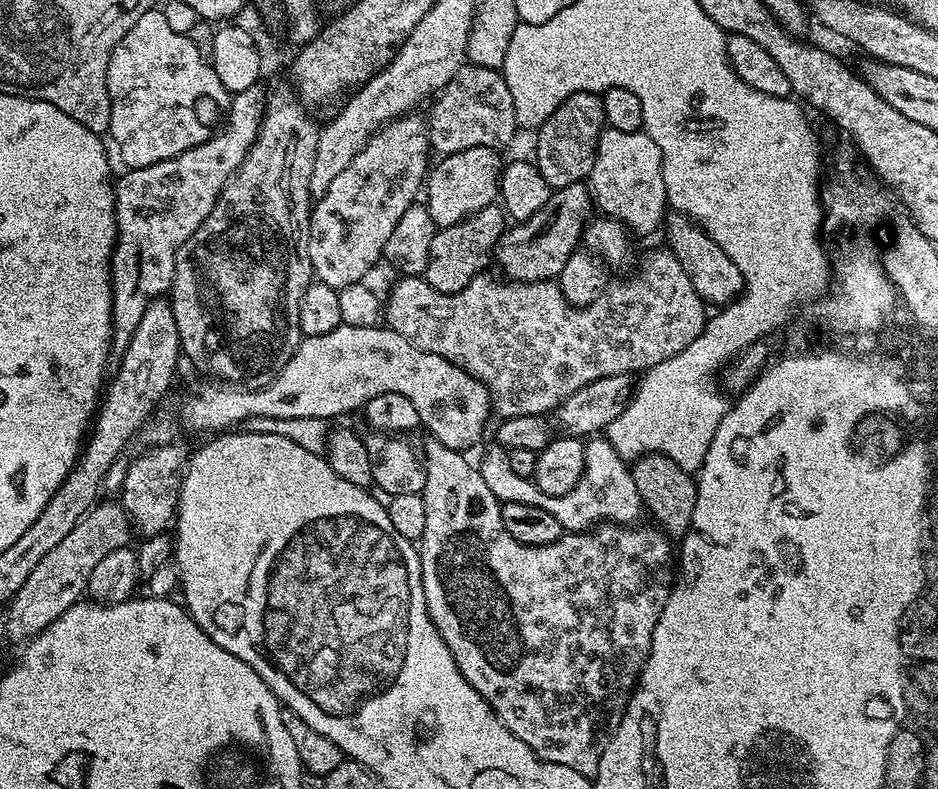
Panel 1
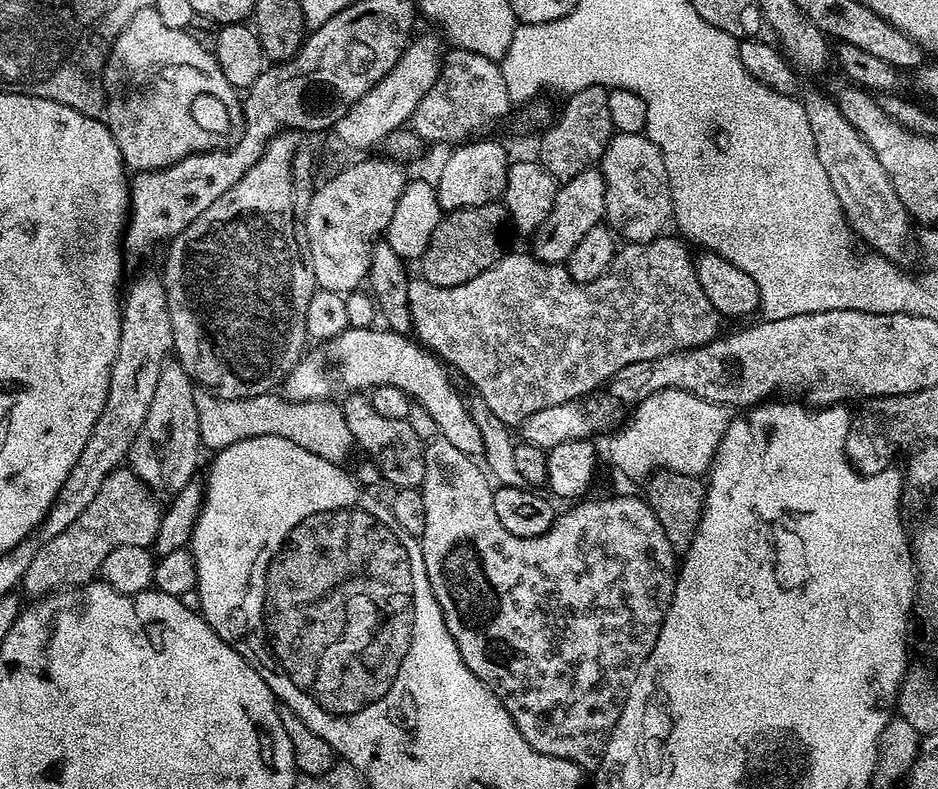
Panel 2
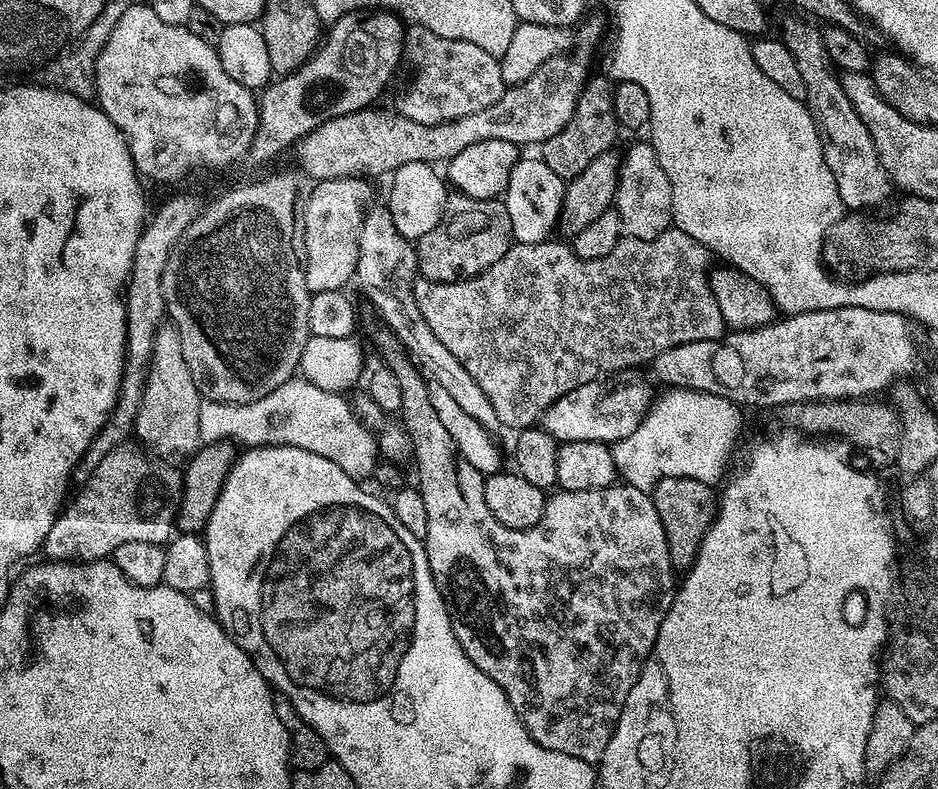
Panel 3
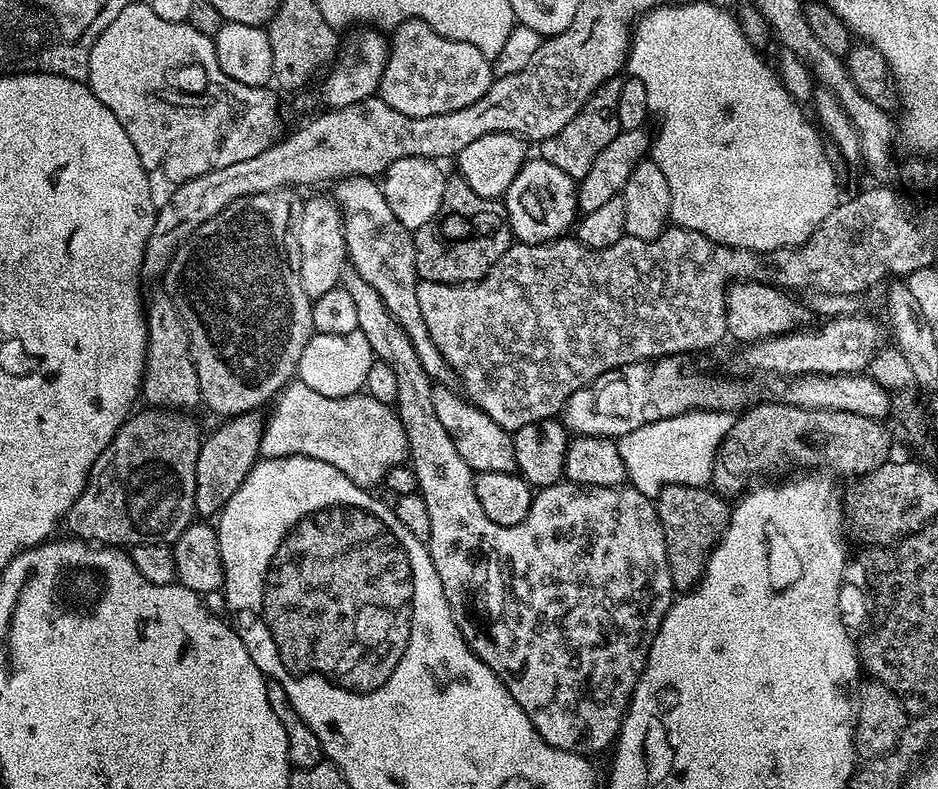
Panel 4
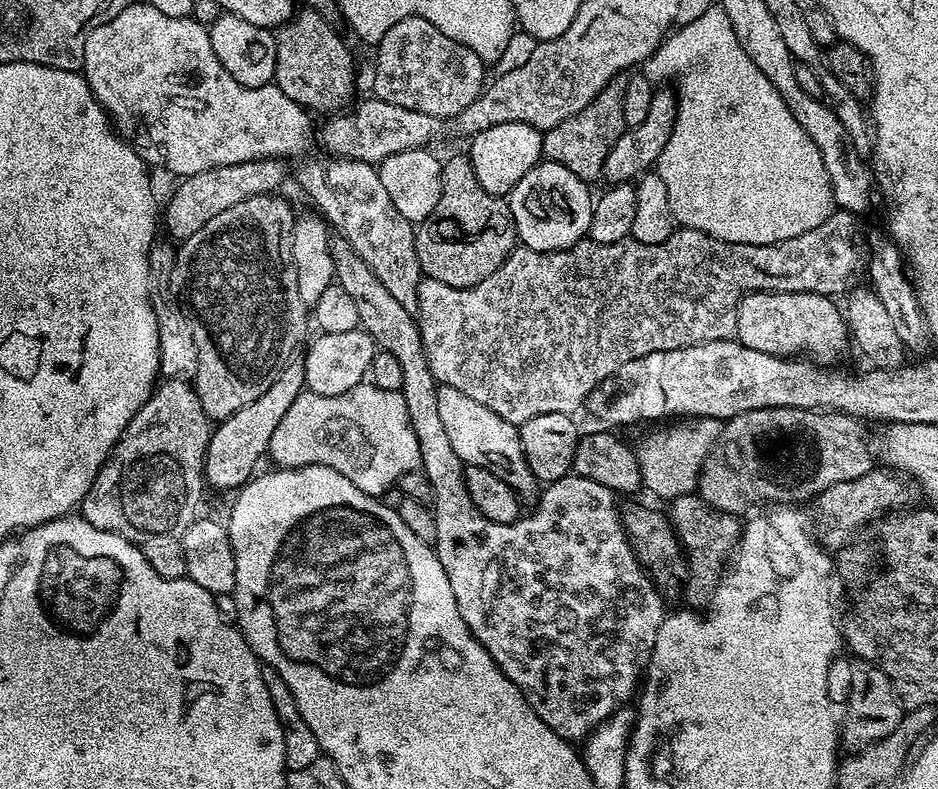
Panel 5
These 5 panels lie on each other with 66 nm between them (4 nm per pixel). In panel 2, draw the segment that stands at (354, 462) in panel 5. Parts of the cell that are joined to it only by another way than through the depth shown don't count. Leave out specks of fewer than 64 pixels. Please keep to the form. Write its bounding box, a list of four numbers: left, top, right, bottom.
[195,389,354,463]

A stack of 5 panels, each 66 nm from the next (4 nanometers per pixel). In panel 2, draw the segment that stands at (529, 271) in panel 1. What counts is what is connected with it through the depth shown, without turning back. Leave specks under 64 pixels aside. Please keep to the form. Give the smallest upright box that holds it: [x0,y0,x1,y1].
[531,167,606,264]

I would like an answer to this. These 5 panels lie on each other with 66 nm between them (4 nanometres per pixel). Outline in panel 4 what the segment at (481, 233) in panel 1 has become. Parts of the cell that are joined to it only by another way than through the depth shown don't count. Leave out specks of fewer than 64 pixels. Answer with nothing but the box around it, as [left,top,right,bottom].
[414,178,514,284]

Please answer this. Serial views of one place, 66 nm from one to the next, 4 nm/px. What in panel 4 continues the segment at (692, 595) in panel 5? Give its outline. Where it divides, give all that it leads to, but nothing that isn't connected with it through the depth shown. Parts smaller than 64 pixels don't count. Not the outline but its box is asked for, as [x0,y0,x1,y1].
[654,484,729,594]

